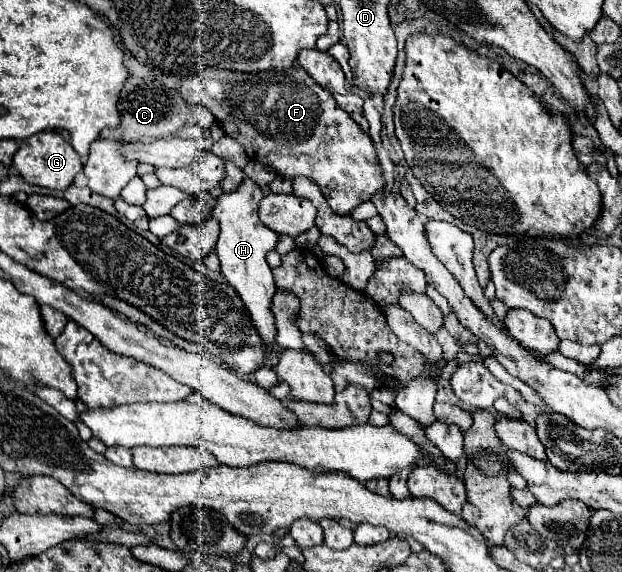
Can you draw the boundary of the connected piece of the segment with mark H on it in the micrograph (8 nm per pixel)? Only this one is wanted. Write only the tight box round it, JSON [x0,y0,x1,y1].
[210,178,278,368]

